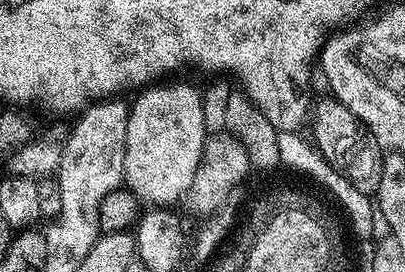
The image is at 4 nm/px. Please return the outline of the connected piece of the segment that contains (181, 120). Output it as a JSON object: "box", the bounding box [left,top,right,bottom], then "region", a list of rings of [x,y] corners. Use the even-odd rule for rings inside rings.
{"box":[124,82,208,208],"region":[[[166,82],[163,86],[158,85],[160,84],[147,85],[139,93],[143,94],[130,106],[124,152],[124,186],[138,197],[139,203],[154,208],[170,208],[175,205],[173,202],[185,199],[190,193],[190,185],[196,176],[208,131],[202,107],[202,90],[199,87],[194,87],[190,82]]]}

